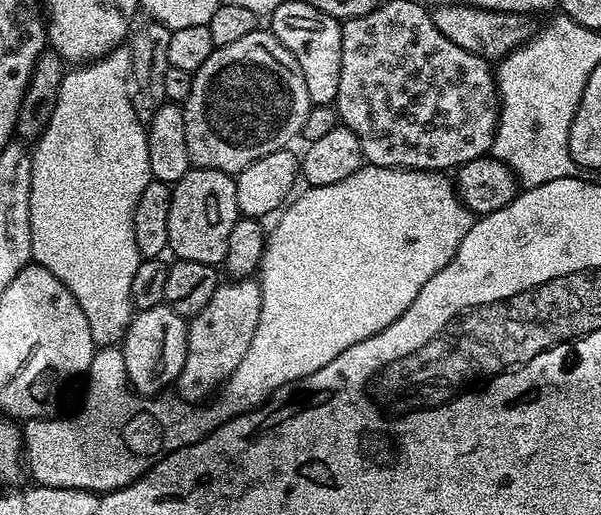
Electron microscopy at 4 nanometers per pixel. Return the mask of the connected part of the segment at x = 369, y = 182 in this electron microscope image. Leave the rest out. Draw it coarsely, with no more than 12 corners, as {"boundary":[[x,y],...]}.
{"boundary":[[366,163],[280,210],[259,327],[216,400],[142,397],[98,348],[37,485],[110,493],[383,331],[474,214]]}

